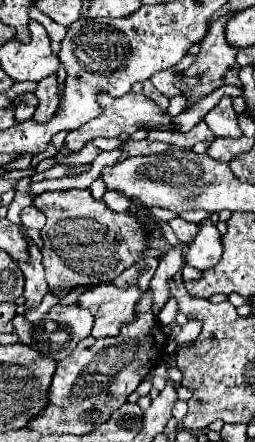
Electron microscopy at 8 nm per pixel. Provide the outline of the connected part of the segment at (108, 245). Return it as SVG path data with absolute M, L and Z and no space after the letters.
M60 190L60 192L44 192L34 198L34 206L46 216L46 224L41 230L44 245L41 248L44 270L46 270L46 280L50 288L60 288L60 290L74 290L74 288L84 288L84 286L98 286L106 284L108 280L118 278L126 268L136 264L138 260L144 258L144 250L148 248L146 240L146 222L138 220L136 216L128 212L110 212L106 208L104 200L96 200L90 190Z

